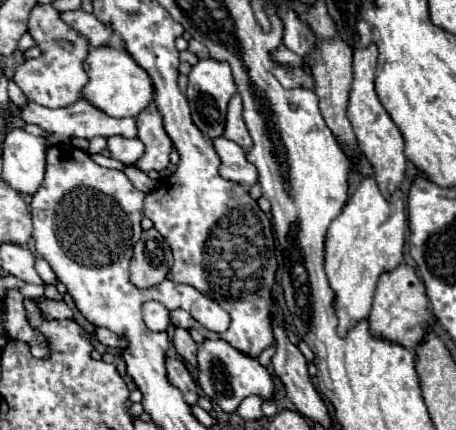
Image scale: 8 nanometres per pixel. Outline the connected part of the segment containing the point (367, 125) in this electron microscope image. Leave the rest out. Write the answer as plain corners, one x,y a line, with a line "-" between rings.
368,46
364,50
354,50
354,82
352,82
352,90
350,90
346,116
354,128
360,150
364,152
366,160
370,162
370,166
374,170
376,184
378,184
382,196
388,200
400,188
400,184
404,180
406,154
404,154
404,138
402,138
398,126
392,122
390,114
384,110
384,106
380,104
380,100
374,92
376,58
378,58
376,46

